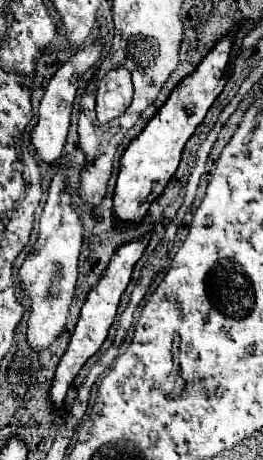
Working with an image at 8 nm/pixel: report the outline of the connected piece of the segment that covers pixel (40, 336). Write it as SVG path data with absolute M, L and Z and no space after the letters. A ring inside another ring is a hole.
M55 174L51 188L49 188L47 202L39 216L37 242L17 272L21 290L31 300L31 314L29 314L29 324L27 324L27 344L35 352L49 348L53 344L53 340L65 330L69 306L75 296L77 260L79 260L81 242L83 242L81 230L83 230L83 226L79 222L79 214L71 206L71 196L65 190L63 174Z

